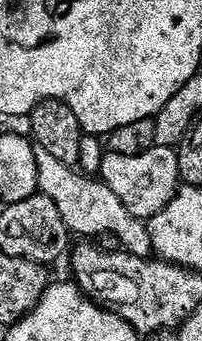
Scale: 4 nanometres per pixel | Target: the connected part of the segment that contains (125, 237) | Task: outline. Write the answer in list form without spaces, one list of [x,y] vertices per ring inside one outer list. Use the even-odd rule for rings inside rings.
[[[37,149],[36,152],[38,190],[44,197],[51,199],[51,203],[55,203],[55,207],[59,207],[59,215],[63,215],[63,223],[68,227],[70,234],[77,236],[78,233],[81,239],[115,237],[118,246],[124,252],[146,259],[154,256],[148,224],[142,218],[131,215],[131,211],[127,211],[127,207],[123,207],[123,199],[119,199],[119,195],[115,195],[115,191],[111,191],[111,187],[107,187],[105,182],[100,179],[94,179],[92,176],[78,171],[74,166],[59,163],[59,159],[47,155],[47,151]]]

